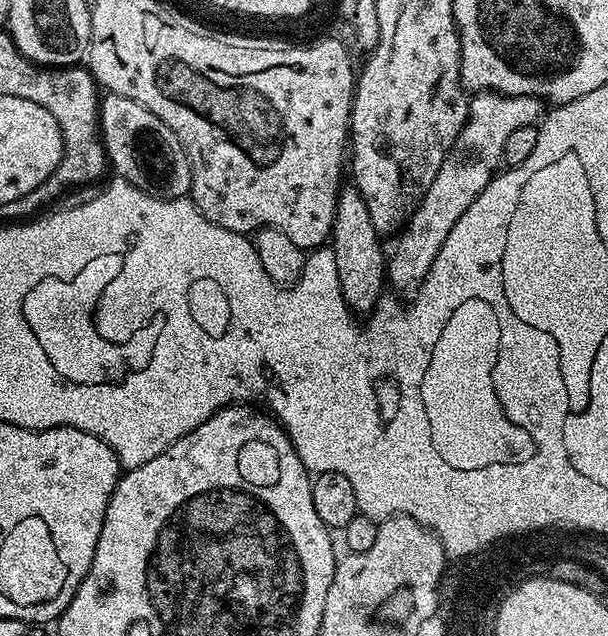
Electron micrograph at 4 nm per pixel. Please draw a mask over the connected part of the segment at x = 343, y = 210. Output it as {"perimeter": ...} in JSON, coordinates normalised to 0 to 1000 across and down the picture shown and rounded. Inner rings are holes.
{"perimeter":[[[581,289],[566,291],[559,297],[554,327],[549,333],[549,358],[544,362],[541,377],[541,392],[549,398],[549,415],[554,420],[563,469],[579,492],[594,497],[612,492],[628,467],[630,450],[633,453],[637,403],[633,390],[630,393],[623,381],[627,371],[613,352],[600,314]]]}

